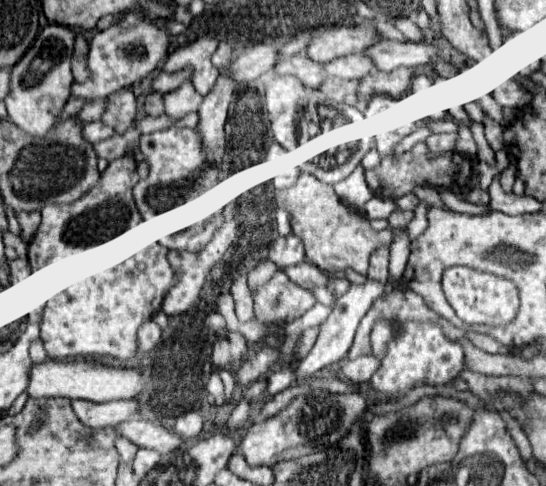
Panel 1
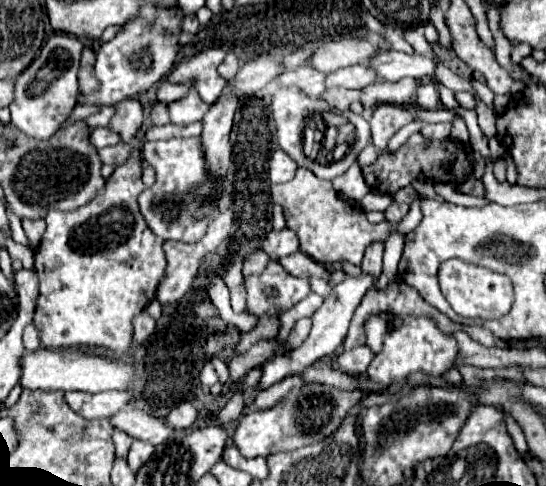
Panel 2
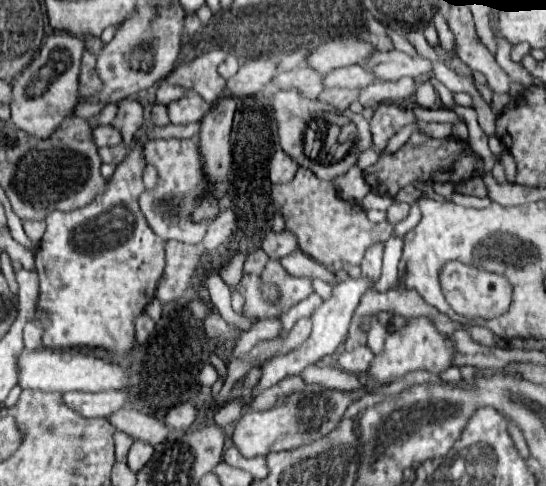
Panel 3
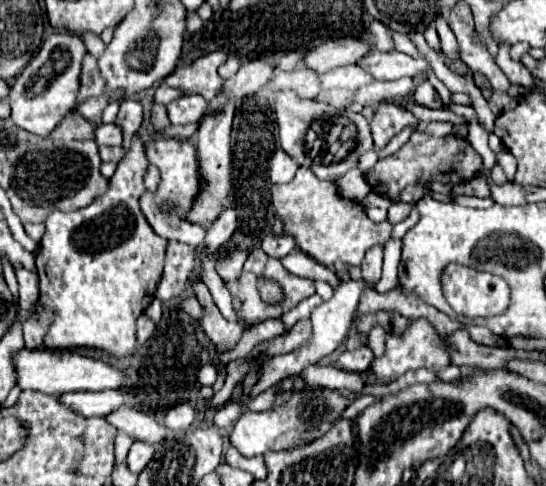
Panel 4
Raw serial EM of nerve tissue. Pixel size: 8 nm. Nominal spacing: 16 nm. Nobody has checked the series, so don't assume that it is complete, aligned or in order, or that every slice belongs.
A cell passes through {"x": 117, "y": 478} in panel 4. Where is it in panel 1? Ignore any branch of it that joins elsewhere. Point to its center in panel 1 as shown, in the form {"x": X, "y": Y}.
{"x": 128, "y": 485}

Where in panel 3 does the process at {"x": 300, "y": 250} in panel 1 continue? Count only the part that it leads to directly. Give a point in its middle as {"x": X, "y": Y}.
{"x": 278, "y": 246}

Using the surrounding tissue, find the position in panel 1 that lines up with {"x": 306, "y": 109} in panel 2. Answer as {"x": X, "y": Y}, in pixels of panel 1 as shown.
{"x": 301, "y": 101}

